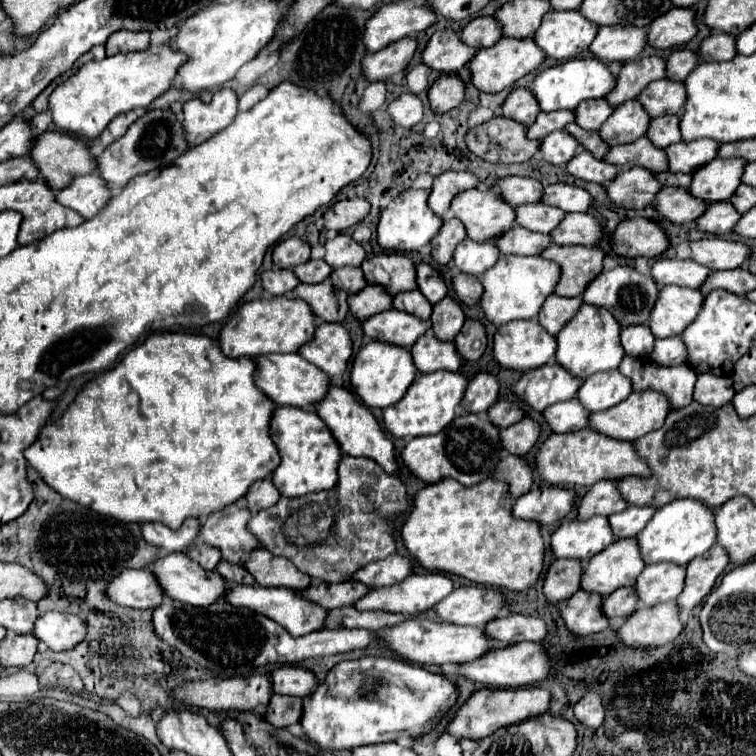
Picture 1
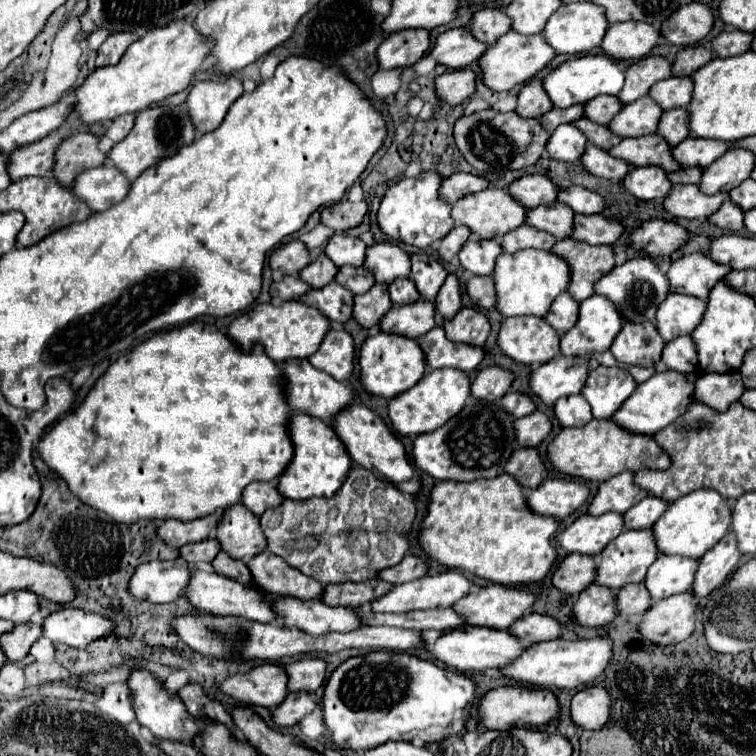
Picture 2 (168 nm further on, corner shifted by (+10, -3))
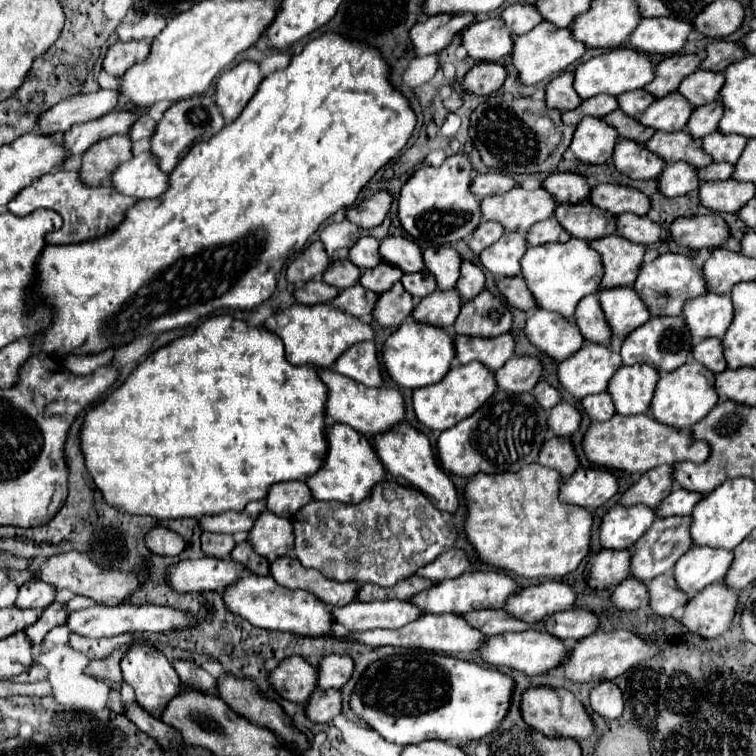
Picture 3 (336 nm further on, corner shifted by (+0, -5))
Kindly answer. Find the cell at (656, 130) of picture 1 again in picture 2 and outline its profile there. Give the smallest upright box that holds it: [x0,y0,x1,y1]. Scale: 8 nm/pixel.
[656,109,688,147]

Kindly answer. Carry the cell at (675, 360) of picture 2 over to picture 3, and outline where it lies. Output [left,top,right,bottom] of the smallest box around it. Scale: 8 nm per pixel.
[694,339,726,373]

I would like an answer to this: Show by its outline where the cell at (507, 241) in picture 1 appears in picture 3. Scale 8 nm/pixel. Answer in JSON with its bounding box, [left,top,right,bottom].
[526,217,570,245]

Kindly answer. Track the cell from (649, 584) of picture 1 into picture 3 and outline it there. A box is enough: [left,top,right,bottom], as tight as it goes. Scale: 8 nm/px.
[674,545,734,595]

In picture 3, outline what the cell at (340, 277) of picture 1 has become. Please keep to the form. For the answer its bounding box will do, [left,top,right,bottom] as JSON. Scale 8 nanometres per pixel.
[360,263,402,293]

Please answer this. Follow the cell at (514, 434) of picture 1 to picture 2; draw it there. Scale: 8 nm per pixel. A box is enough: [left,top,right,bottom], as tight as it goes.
[514,411,552,449]

